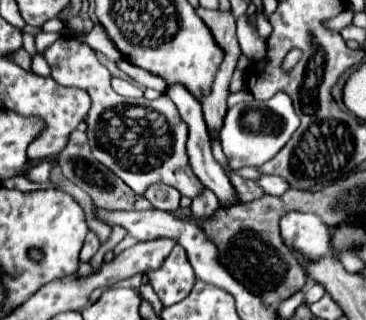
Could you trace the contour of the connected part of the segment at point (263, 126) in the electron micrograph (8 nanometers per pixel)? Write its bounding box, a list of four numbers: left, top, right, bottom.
[220,94,300,168]

